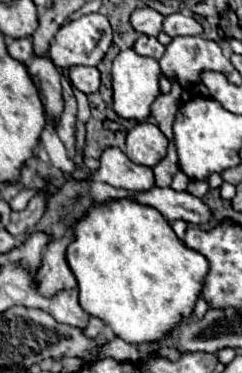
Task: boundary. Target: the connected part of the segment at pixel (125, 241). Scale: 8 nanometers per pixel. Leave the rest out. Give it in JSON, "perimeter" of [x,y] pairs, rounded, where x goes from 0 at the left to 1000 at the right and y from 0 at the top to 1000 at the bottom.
{"perimeter":[[[541,531],[442,536],[417,552],[368,563],[360,579],[302,606],[302,622],[310,649],[277,660],[277,702],[326,761],[326,815],[368,847],[417,853],[475,890],[475,901],[533,922],[640,917],[640,906],[674,906],[707,874],[740,874],[764,847],[798,847],[864,702],[839,681],[773,665],[731,638],[657,563],[574,547]]]}

